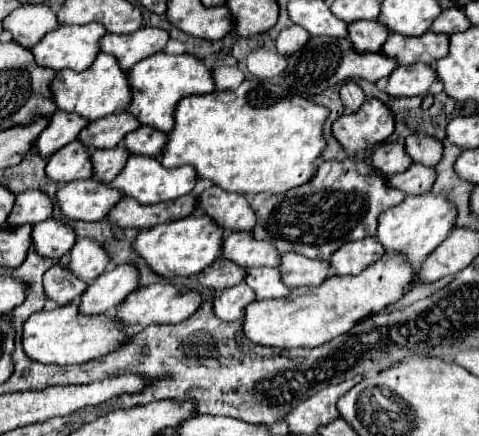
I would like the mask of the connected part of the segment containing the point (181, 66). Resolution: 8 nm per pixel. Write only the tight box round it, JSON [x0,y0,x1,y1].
[128,53,214,133]

